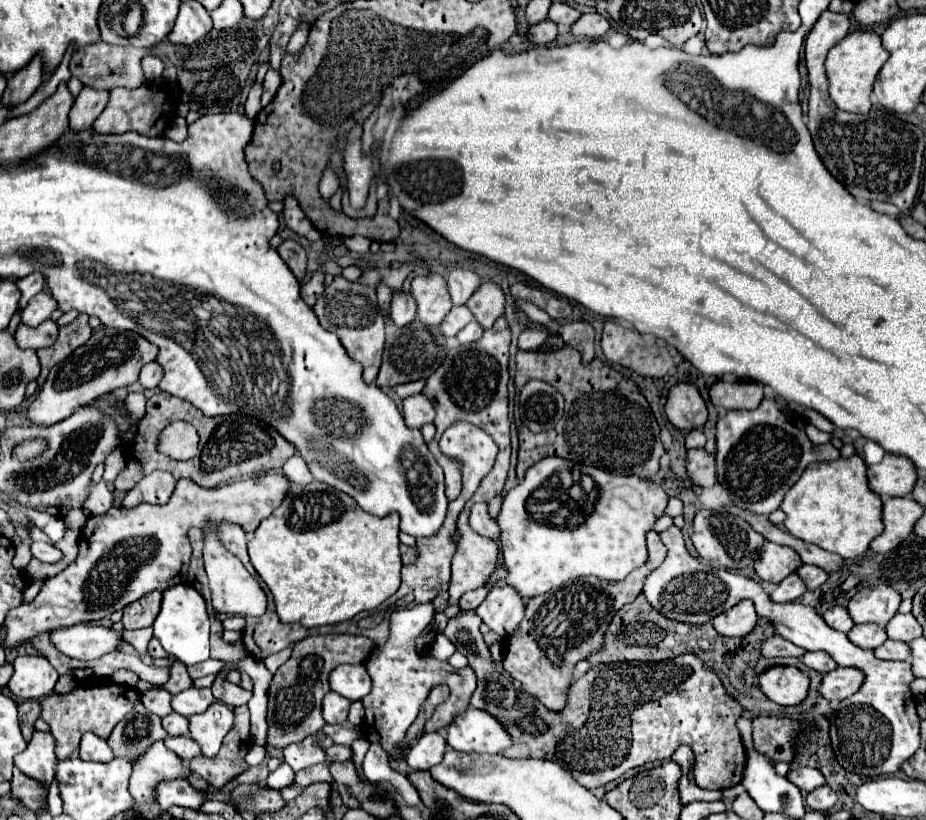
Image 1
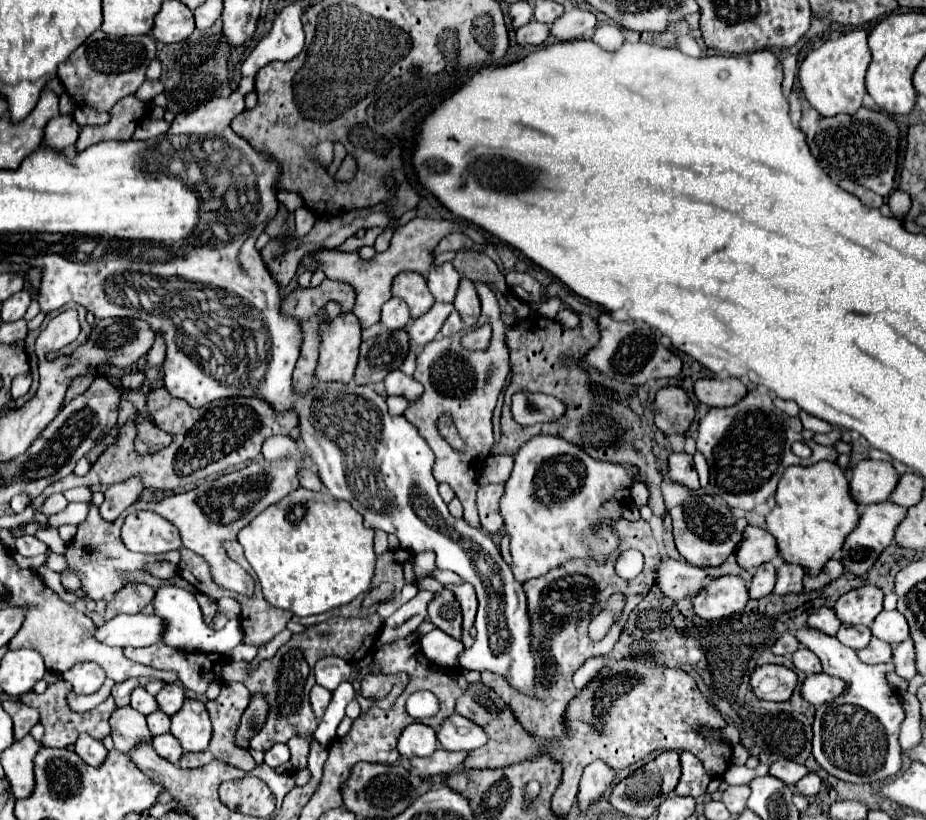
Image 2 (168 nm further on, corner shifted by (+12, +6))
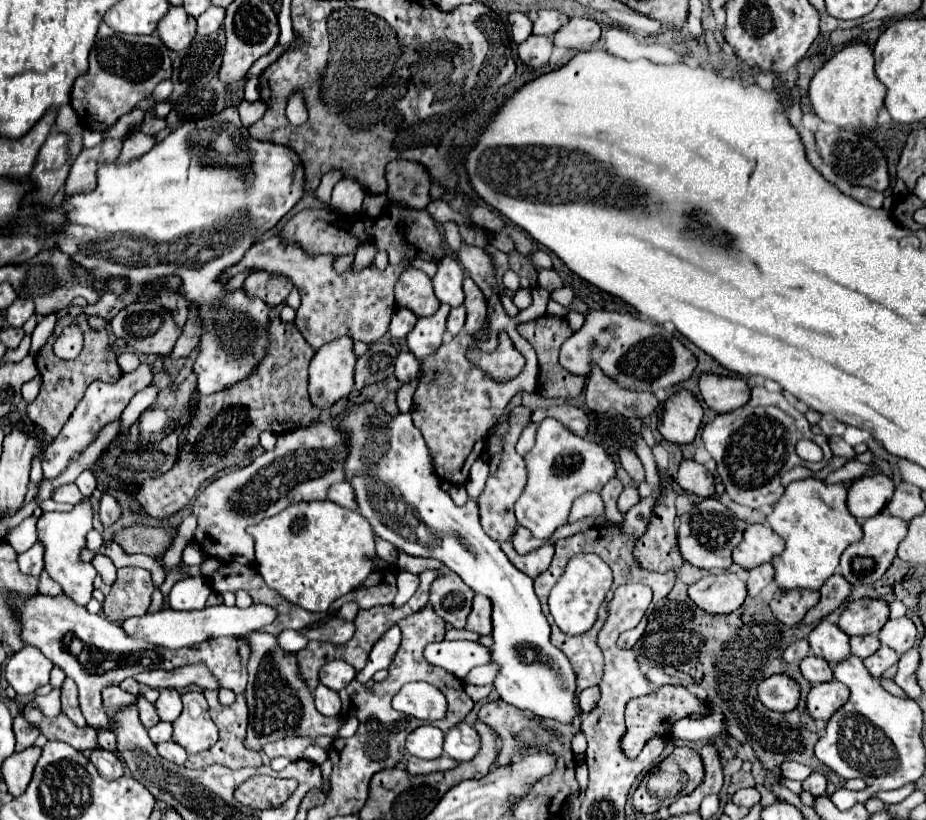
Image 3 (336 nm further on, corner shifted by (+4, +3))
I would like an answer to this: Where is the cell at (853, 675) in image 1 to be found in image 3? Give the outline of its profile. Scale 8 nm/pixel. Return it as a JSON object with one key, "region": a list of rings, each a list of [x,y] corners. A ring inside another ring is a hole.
{"region":[[[836,679],[830,683],[814,685],[808,693],[808,713],[814,719],[828,721],[836,709],[840,709],[850,697],[850,691]]]}

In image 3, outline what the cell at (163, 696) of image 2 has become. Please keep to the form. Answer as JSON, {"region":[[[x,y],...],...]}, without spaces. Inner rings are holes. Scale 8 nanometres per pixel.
{"region":[[[162,689],[160,697],[154,705],[156,705],[156,711],[162,721],[172,723],[182,713],[182,701],[180,701],[180,693],[176,689]]]}

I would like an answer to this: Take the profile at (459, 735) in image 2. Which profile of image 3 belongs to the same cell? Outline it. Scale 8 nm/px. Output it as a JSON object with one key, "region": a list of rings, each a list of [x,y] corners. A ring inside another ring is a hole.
{"region":[[[466,721],[452,727],[444,737],[444,753],[456,761],[470,761],[480,751],[480,735]]]}

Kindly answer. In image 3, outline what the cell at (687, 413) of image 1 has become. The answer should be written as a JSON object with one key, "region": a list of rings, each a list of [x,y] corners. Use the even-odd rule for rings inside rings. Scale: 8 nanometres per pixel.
{"region":[[[682,389],[666,399],[662,419],[658,421],[658,431],[670,443],[684,445],[692,443],[702,425],[702,405],[698,399]]]}

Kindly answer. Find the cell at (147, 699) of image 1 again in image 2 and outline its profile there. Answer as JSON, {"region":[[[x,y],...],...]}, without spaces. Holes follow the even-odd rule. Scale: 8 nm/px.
{"region":[[[138,686],[138,688],[132,692],[130,706],[132,706],[134,710],[138,710],[140,714],[144,714],[144,716],[148,716],[148,714],[152,714],[152,712],[156,712],[156,710],[158,710],[156,698],[154,698],[154,696],[150,696],[142,686]]]}

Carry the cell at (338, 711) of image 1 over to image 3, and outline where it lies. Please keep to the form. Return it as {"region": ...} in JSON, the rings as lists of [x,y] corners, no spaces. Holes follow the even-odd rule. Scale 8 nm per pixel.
{"region":[[[318,685],[316,691],[314,691],[314,701],[316,701],[316,709],[326,715],[326,717],[336,717],[340,715],[340,697],[336,691],[324,687],[324,685]]]}

